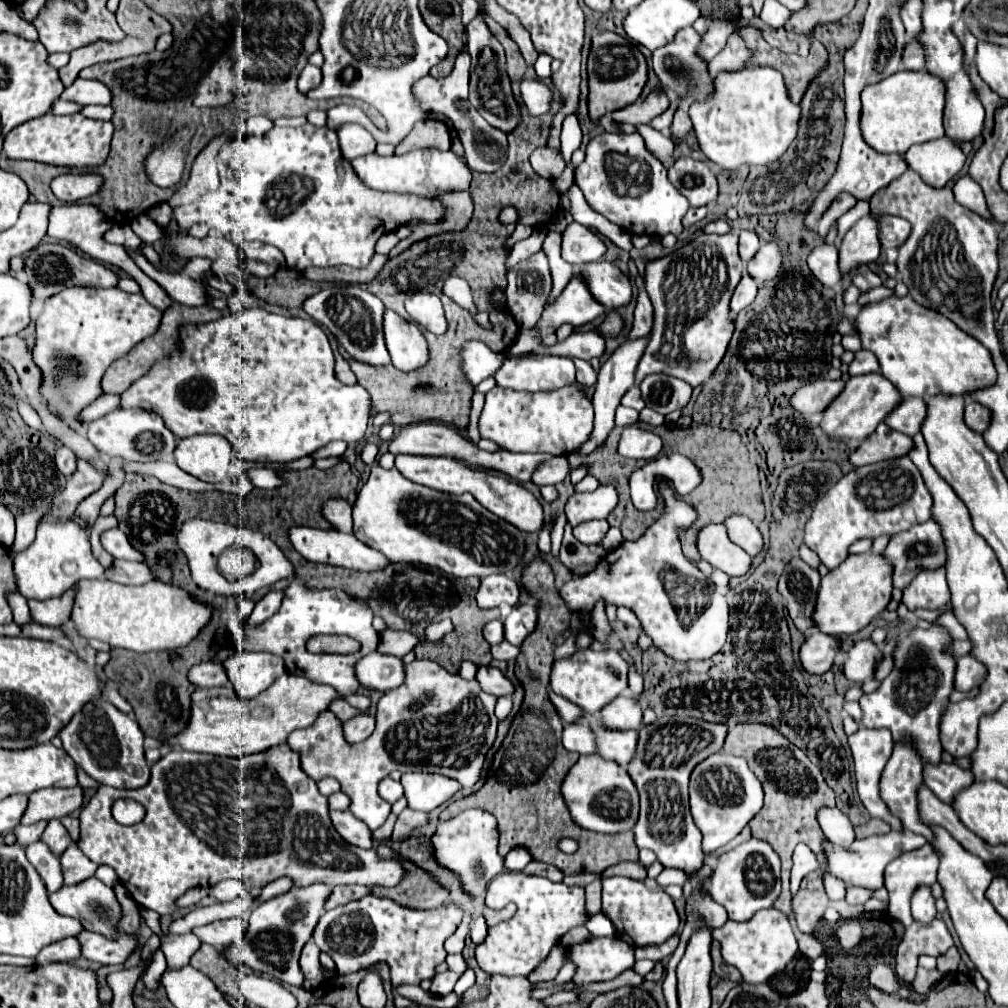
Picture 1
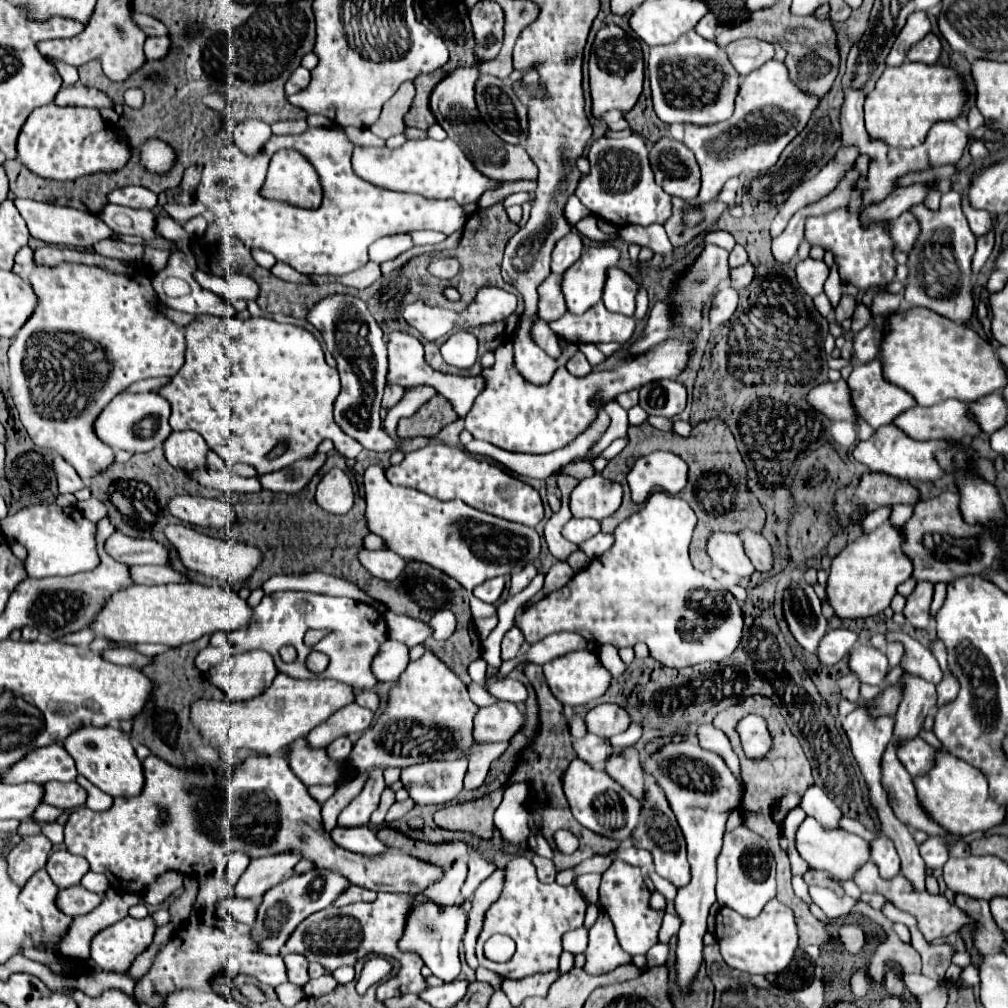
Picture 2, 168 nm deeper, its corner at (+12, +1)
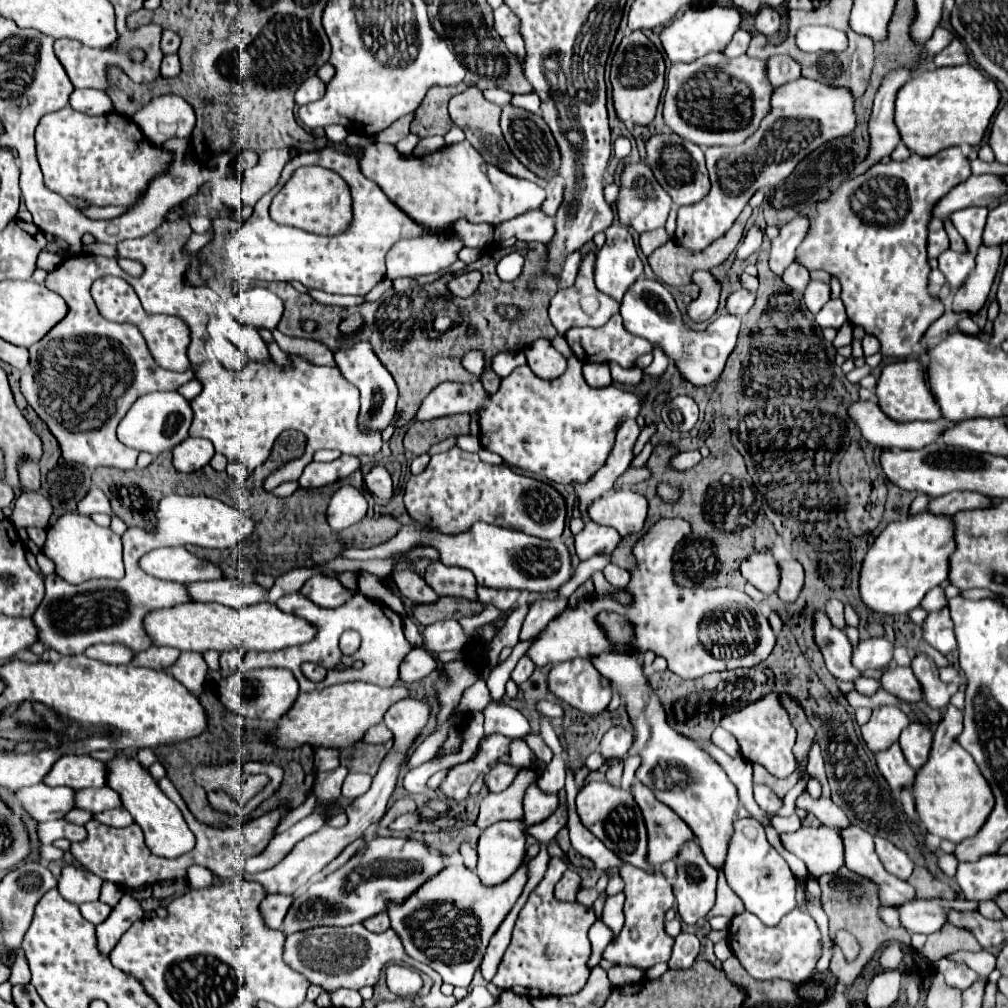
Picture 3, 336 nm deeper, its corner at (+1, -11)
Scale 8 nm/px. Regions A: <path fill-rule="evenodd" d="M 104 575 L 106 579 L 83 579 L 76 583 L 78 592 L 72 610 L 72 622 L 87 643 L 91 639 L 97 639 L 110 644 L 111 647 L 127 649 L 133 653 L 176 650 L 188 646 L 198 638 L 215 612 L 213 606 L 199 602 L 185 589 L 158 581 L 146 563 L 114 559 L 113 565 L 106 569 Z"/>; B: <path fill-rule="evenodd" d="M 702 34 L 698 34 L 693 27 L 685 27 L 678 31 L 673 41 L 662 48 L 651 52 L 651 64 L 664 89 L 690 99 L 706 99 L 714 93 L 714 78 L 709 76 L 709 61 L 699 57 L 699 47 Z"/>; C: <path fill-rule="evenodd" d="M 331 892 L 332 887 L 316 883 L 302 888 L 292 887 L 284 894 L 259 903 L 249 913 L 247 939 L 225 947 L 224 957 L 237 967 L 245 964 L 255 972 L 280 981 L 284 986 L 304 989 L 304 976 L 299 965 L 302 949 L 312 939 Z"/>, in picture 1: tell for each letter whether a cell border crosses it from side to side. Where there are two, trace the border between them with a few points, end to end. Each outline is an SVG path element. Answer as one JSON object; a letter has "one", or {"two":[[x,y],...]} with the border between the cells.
{"A":{"two":[[154,578],[144,583],[119,583],[106,579]]},"B":"one","C":"one"}

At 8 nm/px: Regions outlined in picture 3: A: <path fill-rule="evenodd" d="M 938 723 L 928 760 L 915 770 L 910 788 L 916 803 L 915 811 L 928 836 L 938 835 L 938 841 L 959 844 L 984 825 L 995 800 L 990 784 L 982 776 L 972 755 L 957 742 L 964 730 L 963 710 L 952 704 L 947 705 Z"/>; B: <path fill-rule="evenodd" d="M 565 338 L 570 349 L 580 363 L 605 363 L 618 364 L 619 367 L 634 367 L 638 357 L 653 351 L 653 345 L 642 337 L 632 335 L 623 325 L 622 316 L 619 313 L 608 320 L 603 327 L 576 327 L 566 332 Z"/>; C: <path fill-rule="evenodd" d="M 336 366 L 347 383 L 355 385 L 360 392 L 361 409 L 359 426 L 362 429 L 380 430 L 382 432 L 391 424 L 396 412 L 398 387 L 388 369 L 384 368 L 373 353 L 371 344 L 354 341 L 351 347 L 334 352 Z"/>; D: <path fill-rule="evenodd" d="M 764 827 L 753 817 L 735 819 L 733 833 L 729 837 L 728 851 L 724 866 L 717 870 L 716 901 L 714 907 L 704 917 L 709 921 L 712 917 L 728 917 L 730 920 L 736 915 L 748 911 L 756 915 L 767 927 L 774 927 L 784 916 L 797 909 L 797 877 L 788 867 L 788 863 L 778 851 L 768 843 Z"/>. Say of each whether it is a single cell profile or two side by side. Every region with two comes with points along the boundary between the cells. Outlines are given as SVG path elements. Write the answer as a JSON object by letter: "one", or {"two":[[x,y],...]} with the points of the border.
{"A":"one","B":"one","C":"one","D":{"two":[[723,867],[726,883],[742,901],[745,909]]}}

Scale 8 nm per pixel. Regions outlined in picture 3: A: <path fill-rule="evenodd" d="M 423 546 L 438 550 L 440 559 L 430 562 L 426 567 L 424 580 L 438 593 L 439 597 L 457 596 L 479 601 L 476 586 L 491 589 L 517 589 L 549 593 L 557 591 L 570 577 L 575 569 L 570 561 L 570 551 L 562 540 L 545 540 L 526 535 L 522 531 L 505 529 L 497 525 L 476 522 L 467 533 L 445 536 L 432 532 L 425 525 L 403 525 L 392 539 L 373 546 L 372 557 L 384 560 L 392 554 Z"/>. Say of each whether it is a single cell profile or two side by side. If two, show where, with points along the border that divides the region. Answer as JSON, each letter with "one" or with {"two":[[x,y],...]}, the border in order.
{"A":{"two":[[439,560],[449,565],[467,568],[473,574],[477,584]]}}

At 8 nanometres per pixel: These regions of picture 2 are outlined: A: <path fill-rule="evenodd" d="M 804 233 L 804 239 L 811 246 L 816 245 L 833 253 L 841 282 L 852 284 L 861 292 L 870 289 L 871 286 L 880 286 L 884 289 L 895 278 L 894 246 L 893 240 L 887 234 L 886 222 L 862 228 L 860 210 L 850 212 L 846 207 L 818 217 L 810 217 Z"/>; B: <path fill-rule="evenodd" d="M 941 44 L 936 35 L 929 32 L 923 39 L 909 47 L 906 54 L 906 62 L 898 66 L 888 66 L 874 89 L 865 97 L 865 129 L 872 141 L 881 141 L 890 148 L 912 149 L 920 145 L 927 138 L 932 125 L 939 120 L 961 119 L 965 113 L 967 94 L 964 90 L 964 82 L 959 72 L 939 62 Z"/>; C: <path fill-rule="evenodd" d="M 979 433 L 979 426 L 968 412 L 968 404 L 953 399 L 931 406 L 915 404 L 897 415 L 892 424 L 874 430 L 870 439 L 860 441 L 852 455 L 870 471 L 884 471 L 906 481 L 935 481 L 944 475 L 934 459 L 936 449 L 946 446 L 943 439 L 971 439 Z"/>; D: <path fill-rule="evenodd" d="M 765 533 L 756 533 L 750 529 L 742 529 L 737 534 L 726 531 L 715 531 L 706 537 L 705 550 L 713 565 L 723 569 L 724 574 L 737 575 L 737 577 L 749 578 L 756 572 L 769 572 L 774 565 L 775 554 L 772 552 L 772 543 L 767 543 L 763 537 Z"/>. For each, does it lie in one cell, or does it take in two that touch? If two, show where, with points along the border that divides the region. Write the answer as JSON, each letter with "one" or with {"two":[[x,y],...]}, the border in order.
{"A":"one","B":{"two":[[906,62],[918,61],[927,64],[939,62]]},"C":{"two":[[892,424],[915,440],[942,439]]},"D":{"two":[[737,534],[741,541],[744,555],[756,571]]}}

